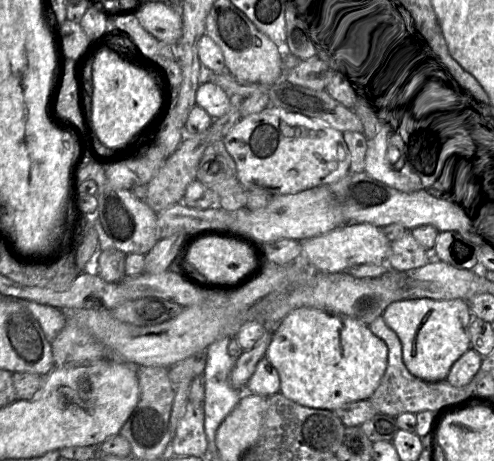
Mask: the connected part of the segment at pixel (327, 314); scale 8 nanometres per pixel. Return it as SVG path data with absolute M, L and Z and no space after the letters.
M302 307L281 321L266 356L279 373L279 393L306 407L336 410L372 396L387 368L388 347L361 321L324 309Z

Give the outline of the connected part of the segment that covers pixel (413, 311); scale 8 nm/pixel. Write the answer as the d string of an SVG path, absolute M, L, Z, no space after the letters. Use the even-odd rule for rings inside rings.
M400 300L388 305L382 317L401 341L405 366L422 380L445 380L452 365L471 347L469 323L472 313L466 300Z

